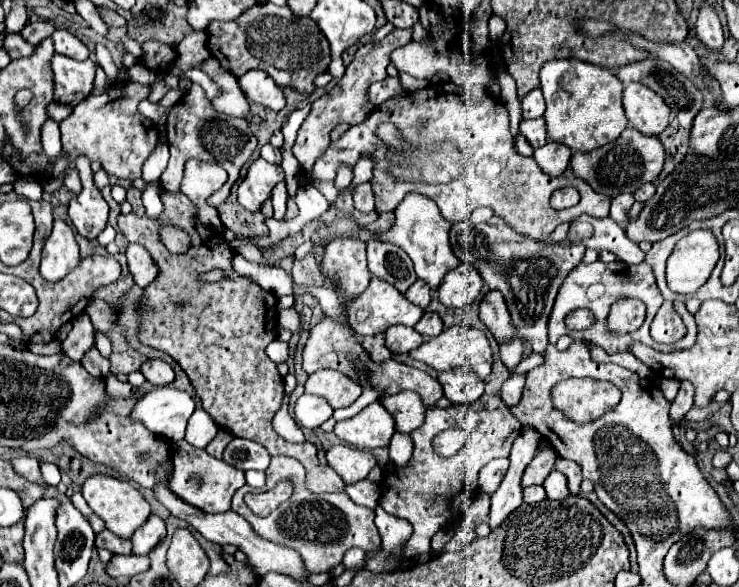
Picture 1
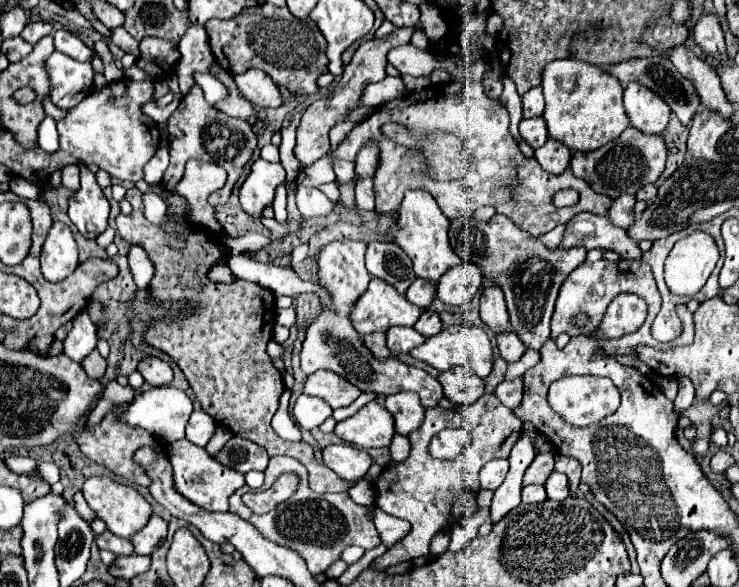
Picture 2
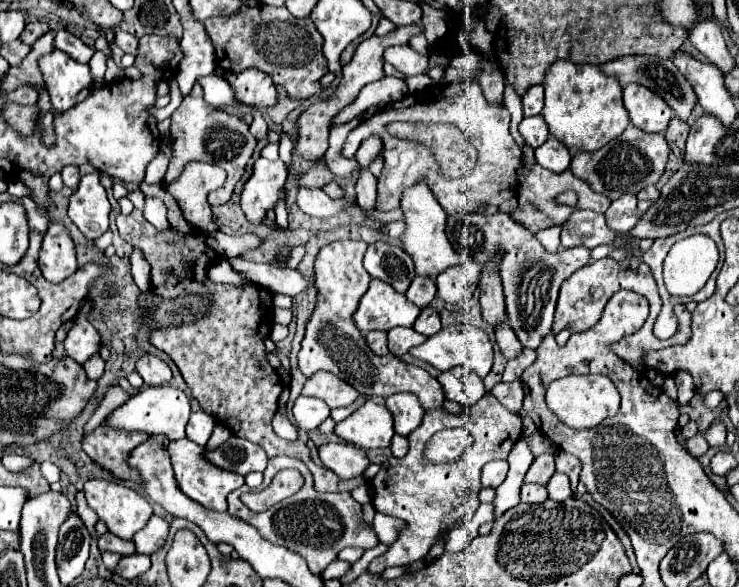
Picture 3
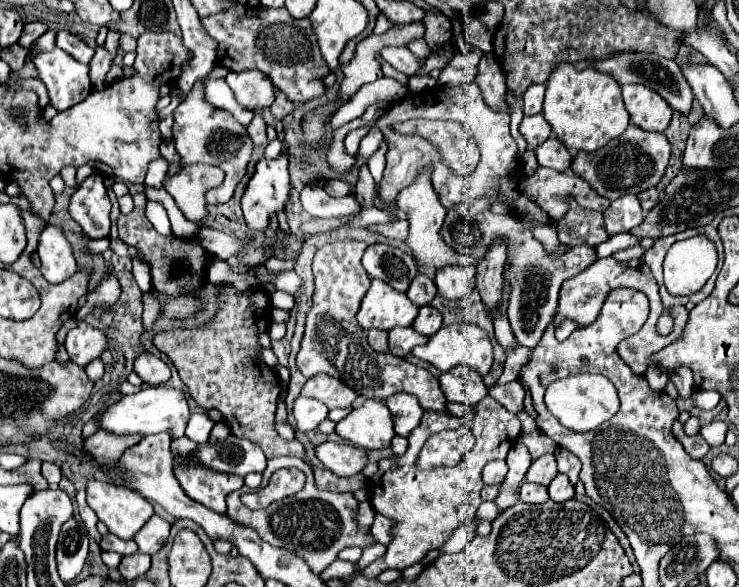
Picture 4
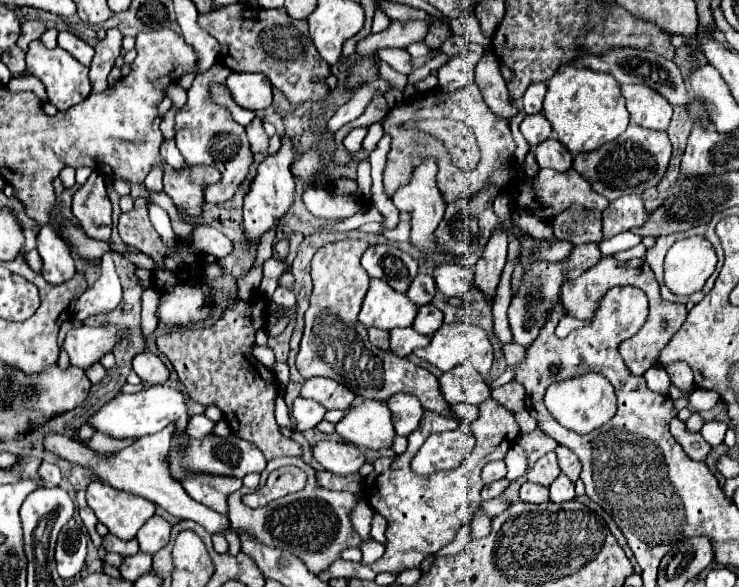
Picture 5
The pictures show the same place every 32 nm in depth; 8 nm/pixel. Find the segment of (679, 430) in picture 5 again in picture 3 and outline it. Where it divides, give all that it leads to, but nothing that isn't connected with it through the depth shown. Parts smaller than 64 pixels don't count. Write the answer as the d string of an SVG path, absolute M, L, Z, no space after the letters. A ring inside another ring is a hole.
M694 436L694 438L690 438L690 440L686 442L686 450L688 450L694 458L700 458L702 454L706 454L708 442L706 442L704 436Z

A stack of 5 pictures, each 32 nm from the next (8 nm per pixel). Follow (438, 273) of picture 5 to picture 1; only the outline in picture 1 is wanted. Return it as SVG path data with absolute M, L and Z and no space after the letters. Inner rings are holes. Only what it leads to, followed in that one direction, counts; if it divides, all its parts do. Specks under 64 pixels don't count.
M460 264L442 280L438 288L438 300L446 308L464 308L472 304L482 290L482 280L476 268L468 268L468 264Z

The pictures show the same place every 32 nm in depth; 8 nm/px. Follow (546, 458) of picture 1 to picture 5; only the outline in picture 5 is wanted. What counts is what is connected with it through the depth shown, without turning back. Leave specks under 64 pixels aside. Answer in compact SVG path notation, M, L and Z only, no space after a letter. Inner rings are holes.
M548 452L544 454L526 474L528 482L536 482L536 484L542 484L542 486L548 486L552 484L552 480L560 474L560 468L558 468L558 460L556 460L556 454L554 452Z

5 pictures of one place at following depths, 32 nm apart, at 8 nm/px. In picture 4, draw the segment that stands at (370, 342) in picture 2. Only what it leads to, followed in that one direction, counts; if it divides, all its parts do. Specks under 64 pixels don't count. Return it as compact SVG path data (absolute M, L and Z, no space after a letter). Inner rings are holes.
M370 330L370 332L368 332L368 344L370 344L376 352L388 352L388 332Z

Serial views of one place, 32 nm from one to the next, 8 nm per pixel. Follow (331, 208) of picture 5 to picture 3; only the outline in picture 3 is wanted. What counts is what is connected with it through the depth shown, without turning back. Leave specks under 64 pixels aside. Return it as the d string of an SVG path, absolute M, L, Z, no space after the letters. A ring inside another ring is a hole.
M300 188L298 190L298 208L308 214L308 216L320 216L320 218L328 218L334 214L340 214L342 210L348 210L350 204L340 198L340 200L332 200L330 196L326 196L320 188Z

